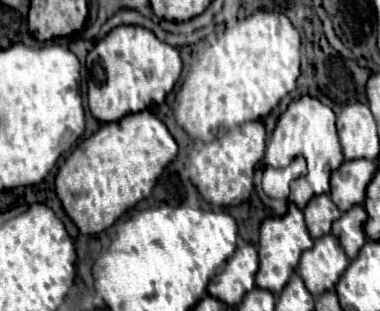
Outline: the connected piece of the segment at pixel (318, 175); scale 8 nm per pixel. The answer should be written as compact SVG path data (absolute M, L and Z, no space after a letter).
M309 95L301 97L299 101L293 101L287 107L287 111L279 117L263 161L269 167L281 169L281 167L287 167L295 157L305 157L307 175L303 175L291 183L291 195L285 201L281 201L281 205L265 197L267 207L273 209L273 213L277 217L287 213L289 203L295 203L299 209L303 209L307 205L307 201L311 201L311 197L329 193L331 173L345 161L343 153L341 153L339 139L337 139L337 131L335 131L335 113L327 105L323 105L319 99L313 99Z

